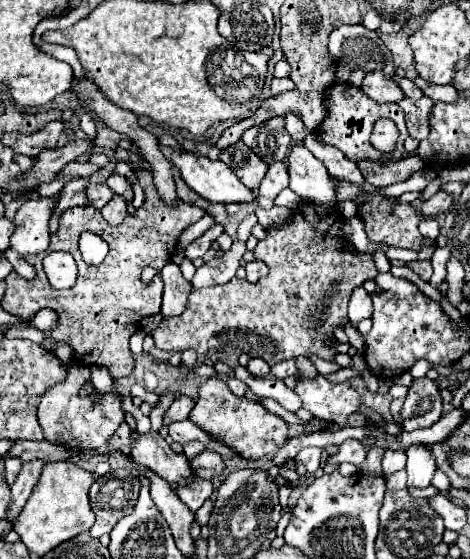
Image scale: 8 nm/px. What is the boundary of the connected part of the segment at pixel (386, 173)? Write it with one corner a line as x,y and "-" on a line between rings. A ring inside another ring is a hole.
406,155
400,161
378,161
364,160
359,162
358,167
361,170
364,179
372,183
374,187
386,187
398,181
406,181
412,173
424,169
424,161
420,161
418,155

